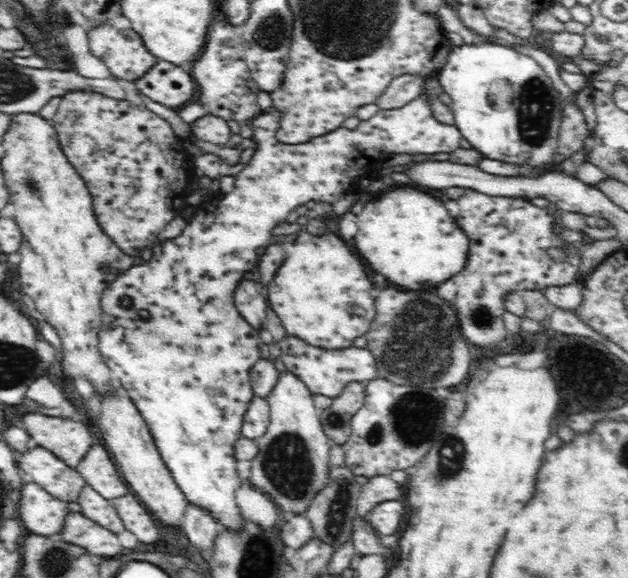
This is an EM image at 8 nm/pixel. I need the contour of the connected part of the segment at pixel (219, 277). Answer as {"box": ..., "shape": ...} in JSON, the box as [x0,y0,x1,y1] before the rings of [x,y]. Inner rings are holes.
{"box":[98,94,462,532],"shape":[[[420,94],[417,99],[410,101],[407,105],[400,107],[399,109],[379,110],[371,118],[367,120],[360,120],[359,125],[355,129],[347,129],[346,127],[337,127],[336,130],[330,131],[326,135],[315,137],[306,143],[301,144],[285,144],[277,140],[276,131],[279,127],[279,119],[281,119],[281,112],[277,110],[263,111],[258,114],[251,121],[252,127],[252,140],[254,141],[253,155],[250,161],[244,165],[243,169],[233,175],[234,177],[234,189],[229,193],[224,193],[220,196],[217,203],[213,205],[207,205],[205,209],[197,211],[195,215],[187,223],[181,233],[174,237],[165,239],[162,243],[154,245],[150,248],[149,253],[145,256],[145,262],[142,264],[133,265],[129,267],[129,270],[123,274],[119,274],[115,281],[113,281],[108,289],[101,295],[101,329],[98,334],[98,348],[101,351],[101,357],[103,357],[104,364],[109,367],[111,375],[117,377],[121,381],[121,386],[127,389],[129,397],[133,399],[133,404],[139,409],[141,416],[145,420],[147,426],[149,426],[149,432],[153,436],[153,441],[161,454],[161,459],[165,462],[167,468],[171,472],[176,484],[180,488],[180,491],[186,498],[189,505],[195,505],[204,511],[207,511],[213,520],[217,524],[221,524],[221,527],[225,530],[237,532],[241,531],[241,527],[244,524],[245,519],[241,516],[238,503],[236,502],[235,493],[239,487],[242,487],[242,481],[237,474],[236,461],[238,460],[234,456],[235,442],[242,437],[242,421],[244,419],[245,412],[247,411],[249,403],[254,398],[254,391],[250,385],[250,371],[253,364],[256,364],[261,360],[261,353],[259,352],[259,346],[263,343],[260,338],[260,334],[253,326],[249,325],[243,319],[243,316],[239,314],[235,305],[233,305],[234,291],[239,286],[239,283],[243,280],[245,271],[254,271],[258,265],[258,256],[255,254],[257,247],[267,247],[273,242],[272,231],[274,227],[277,227],[281,222],[285,222],[285,219],[289,217],[289,213],[295,211],[300,205],[309,205],[321,208],[325,204],[335,203],[339,201],[341,197],[347,197],[349,193],[349,179],[351,179],[351,165],[359,169],[359,159],[367,159],[371,161],[374,158],[383,158],[385,156],[397,153],[408,153],[409,155],[415,154],[429,154],[429,153],[451,153],[459,148],[461,143],[462,133],[459,128],[449,126],[448,124],[442,124],[433,116],[431,108],[429,108],[429,99],[425,98],[425,95]],[[123,297],[129,297],[131,299],[131,307],[129,309],[121,309],[121,299]]]}

